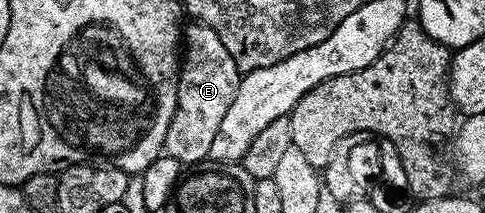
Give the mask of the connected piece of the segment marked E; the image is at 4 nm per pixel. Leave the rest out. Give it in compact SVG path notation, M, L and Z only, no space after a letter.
M190 22L183 31L181 74L177 77L177 108L171 117L171 125L167 125L163 154L182 165L197 163L200 159L208 160L215 133L219 133L219 125L231 101L235 101L241 77L242 72L237 70L235 61L231 61L231 53L227 53L223 41L219 41L219 33L202 23Z

